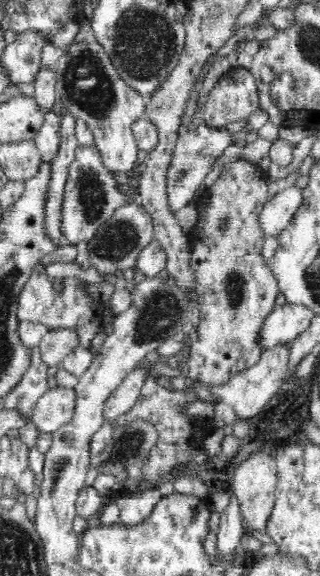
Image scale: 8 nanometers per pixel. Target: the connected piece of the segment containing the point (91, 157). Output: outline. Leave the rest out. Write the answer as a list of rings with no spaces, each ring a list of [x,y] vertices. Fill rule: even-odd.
[[[78,145],[73,162],[69,166],[63,204],[61,204],[61,231],[65,242],[72,245],[77,245],[79,242],[88,243],[97,229],[113,216],[116,208],[135,201],[137,199],[133,196],[122,194],[114,187],[112,176],[103,166],[100,154],[94,145]]]

